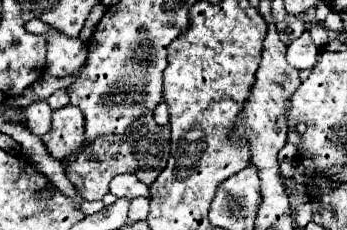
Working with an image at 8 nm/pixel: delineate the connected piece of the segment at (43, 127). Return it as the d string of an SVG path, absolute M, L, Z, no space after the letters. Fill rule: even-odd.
M34 101L30 107L24 109L24 115L28 119L28 129L42 137L46 135L46 131L50 129L50 115L52 115L52 109L46 101Z

